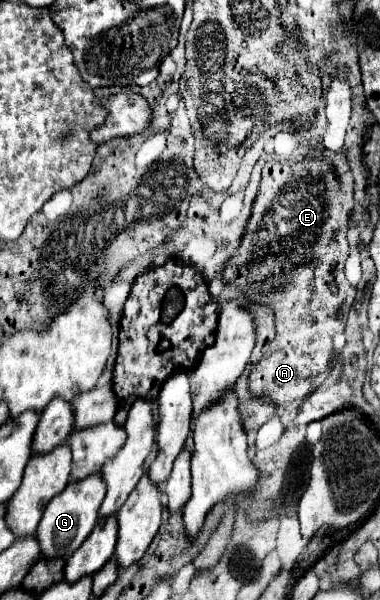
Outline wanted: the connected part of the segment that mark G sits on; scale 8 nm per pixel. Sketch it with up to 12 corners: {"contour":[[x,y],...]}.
{"contour":[[101,472],[73,480],[37,526],[45,558],[69,558],[97,524]]}

